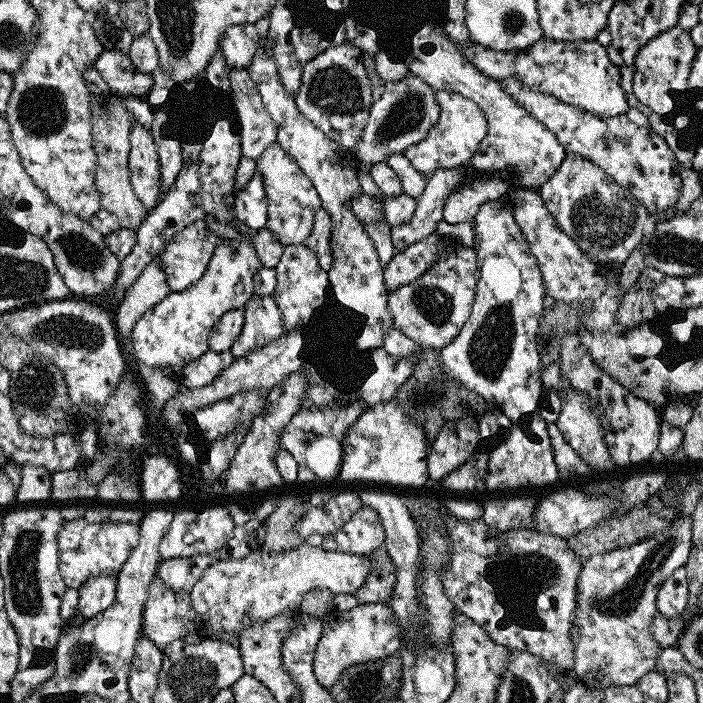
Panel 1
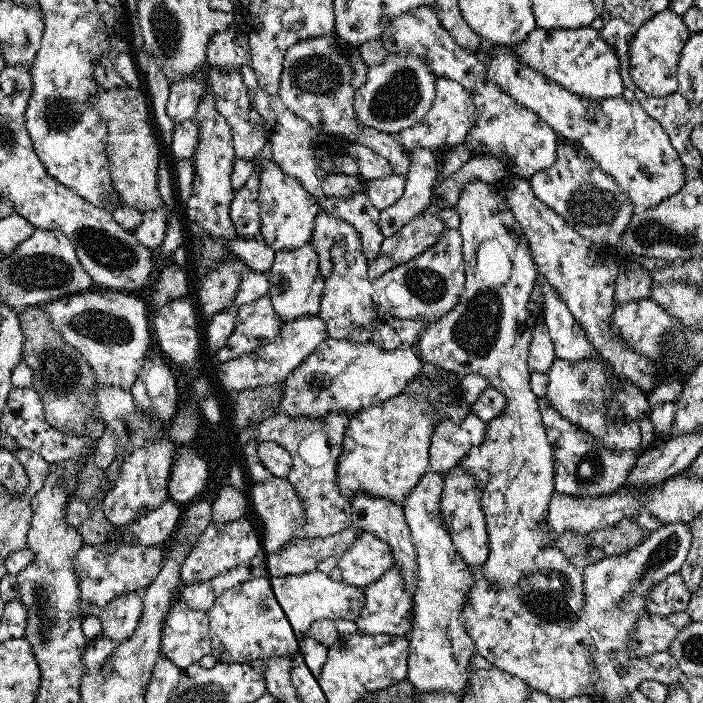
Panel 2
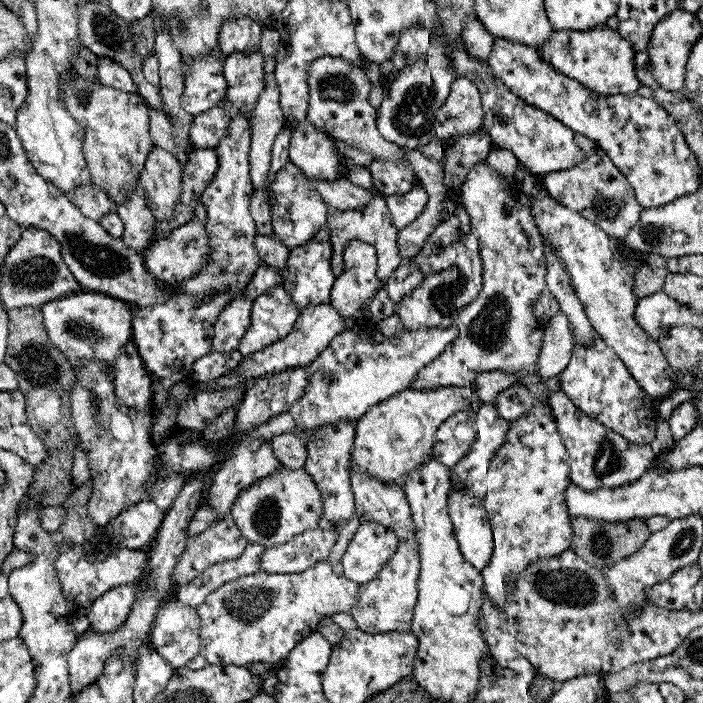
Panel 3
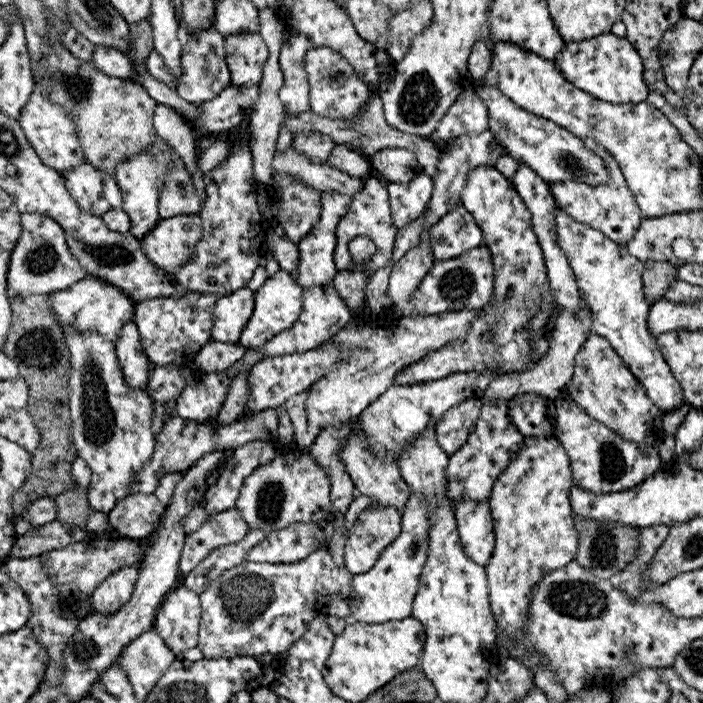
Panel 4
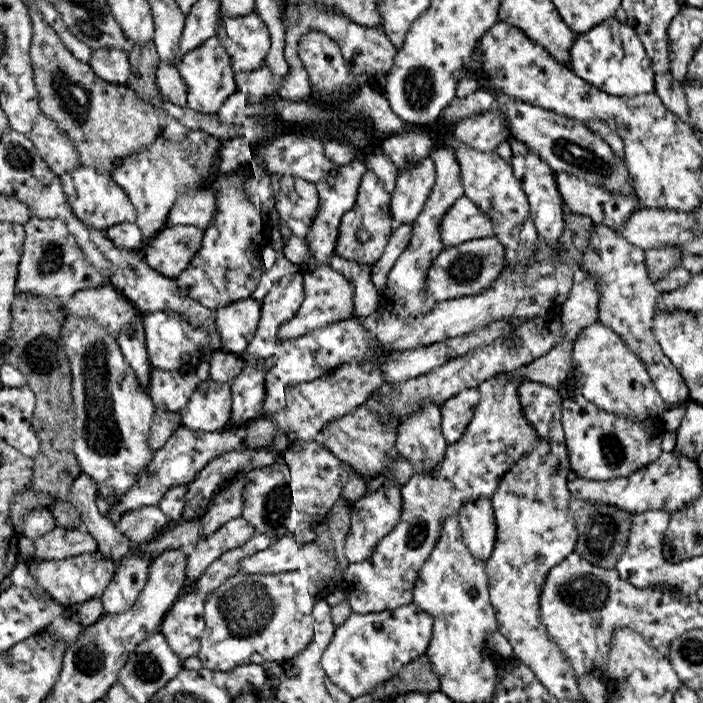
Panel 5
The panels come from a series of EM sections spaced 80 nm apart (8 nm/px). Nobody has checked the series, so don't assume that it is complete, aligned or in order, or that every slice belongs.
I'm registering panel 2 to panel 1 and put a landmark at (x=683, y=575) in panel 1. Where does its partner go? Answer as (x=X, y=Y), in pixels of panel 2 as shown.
(x=674, y=582)

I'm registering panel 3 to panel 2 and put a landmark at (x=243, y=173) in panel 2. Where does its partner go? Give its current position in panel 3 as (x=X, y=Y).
(x=255, y=166)

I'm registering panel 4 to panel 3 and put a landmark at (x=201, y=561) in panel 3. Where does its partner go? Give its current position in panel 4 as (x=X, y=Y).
(x=200, y=552)

